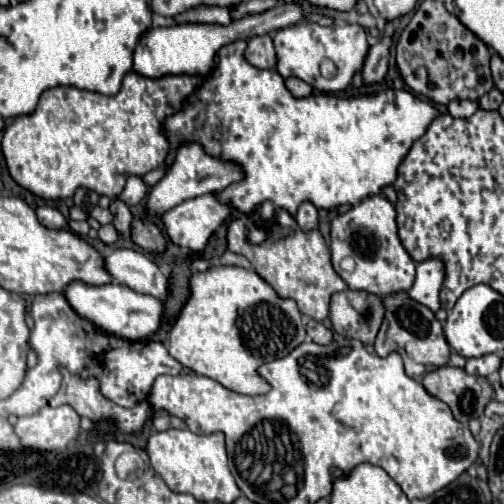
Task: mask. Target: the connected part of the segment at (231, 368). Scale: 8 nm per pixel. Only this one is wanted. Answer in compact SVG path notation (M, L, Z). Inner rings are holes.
M211 266L205 272L195 272L189 278L189 298L181 308L169 332L169 354L195 374L209 376L221 386L239 394L265 394L269 384L257 376L257 368L265 360L287 356L297 344L305 340L305 326L301 324L301 312L291 298L279 298L275 290L253 270L241 266Z

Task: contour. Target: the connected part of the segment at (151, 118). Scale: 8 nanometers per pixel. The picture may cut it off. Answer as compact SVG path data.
M129 72L115 96L57 86L41 94L33 114L15 118L3 134L3 156L11 178L45 200L65 200L77 188L115 198L129 176L143 176L161 166L169 152L169 140L161 134L165 116L181 110L201 84L201 76L145 78Z

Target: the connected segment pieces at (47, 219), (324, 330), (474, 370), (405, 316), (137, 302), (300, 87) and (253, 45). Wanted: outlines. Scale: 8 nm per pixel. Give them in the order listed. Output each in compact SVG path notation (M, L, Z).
M41 206L37 208L37 218L47 228L67 228L67 218L57 208Z
M309 320L307 324L307 334L313 342L317 344L329 344L331 342L331 330L323 324L323 322L317 322L317 320Z
M485 354L485 356L479 356L479 358L467 358L465 372L467 374L489 376L489 374L497 372L499 366L501 366L501 358L497 354Z
M407 292L381 296L381 302L385 306L385 316L383 316L383 326L375 340L375 352L379 356L399 352L403 358L403 364L405 364L405 372L415 380L421 380L421 376L425 376L425 372L437 370L447 364L451 346L445 340L441 322L435 318L435 314L427 306L409 298Z
M73 280L65 288L65 298L81 318L89 320L99 330L119 336L119 338L141 340L141 338L155 334L161 324L161 314L163 314L161 300L153 300L153 296L133 292L131 288L125 288L123 284L117 284L117 282L109 282L103 286L91 286L91 284Z
M287 78L285 86L295 98L305 98L305 96L309 96L313 92L313 86L303 82L303 80L299 80L299 78Z
M265 34L265 36L255 36L255 38L251 38L251 40L247 42L245 58L247 58L249 64L253 64L255 68L273 70L273 68L277 66L277 54L275 54L271 36Z

